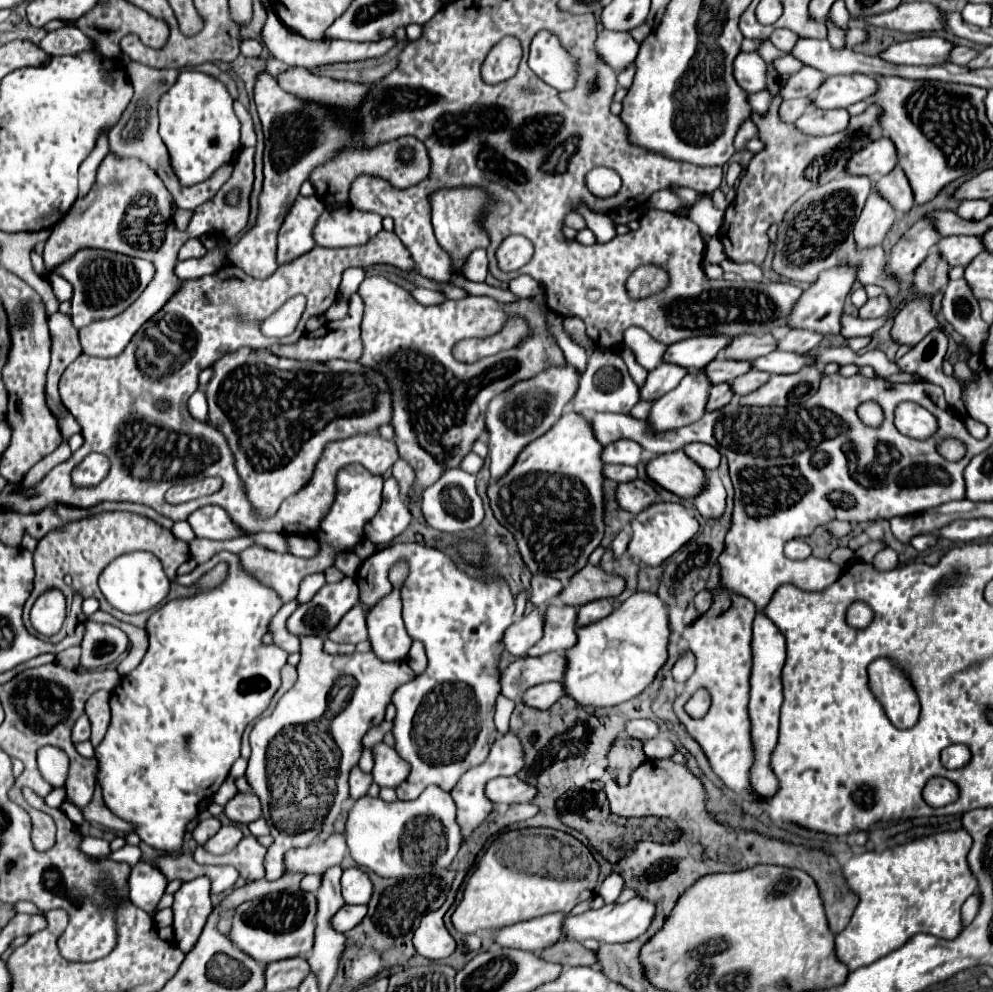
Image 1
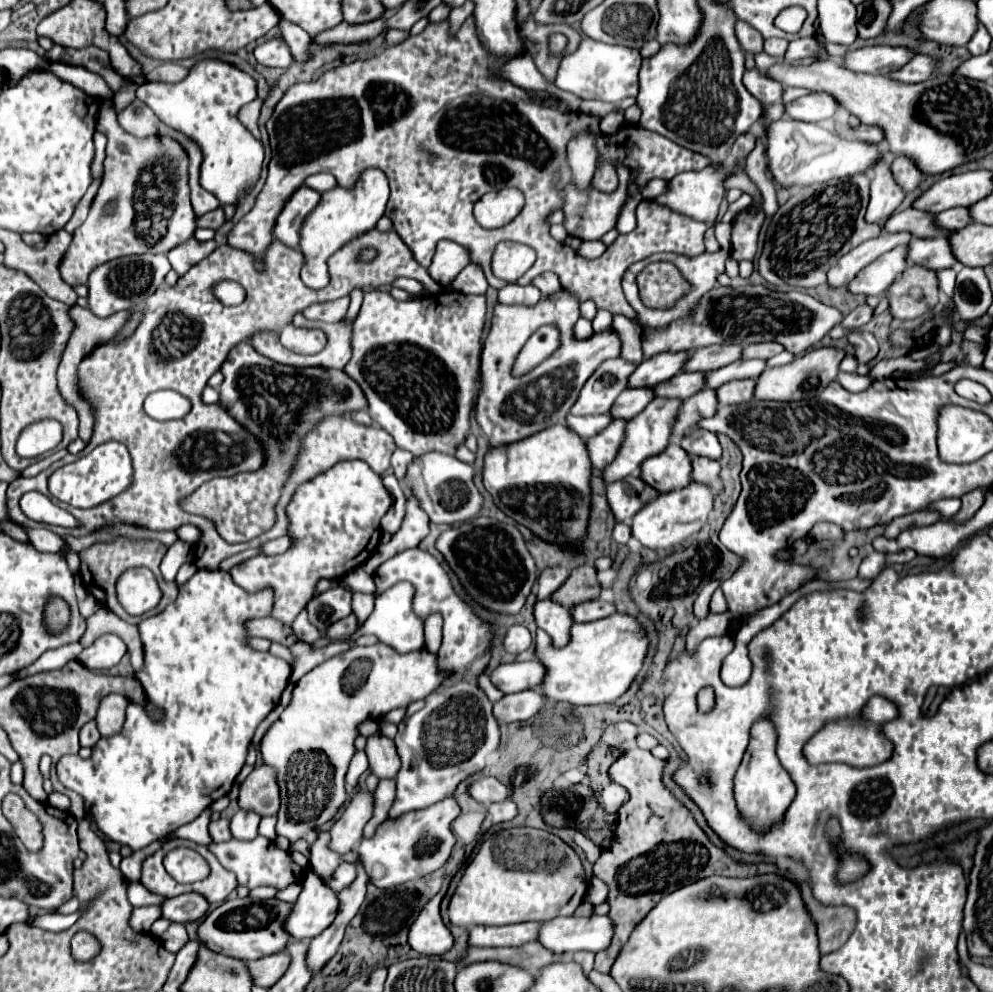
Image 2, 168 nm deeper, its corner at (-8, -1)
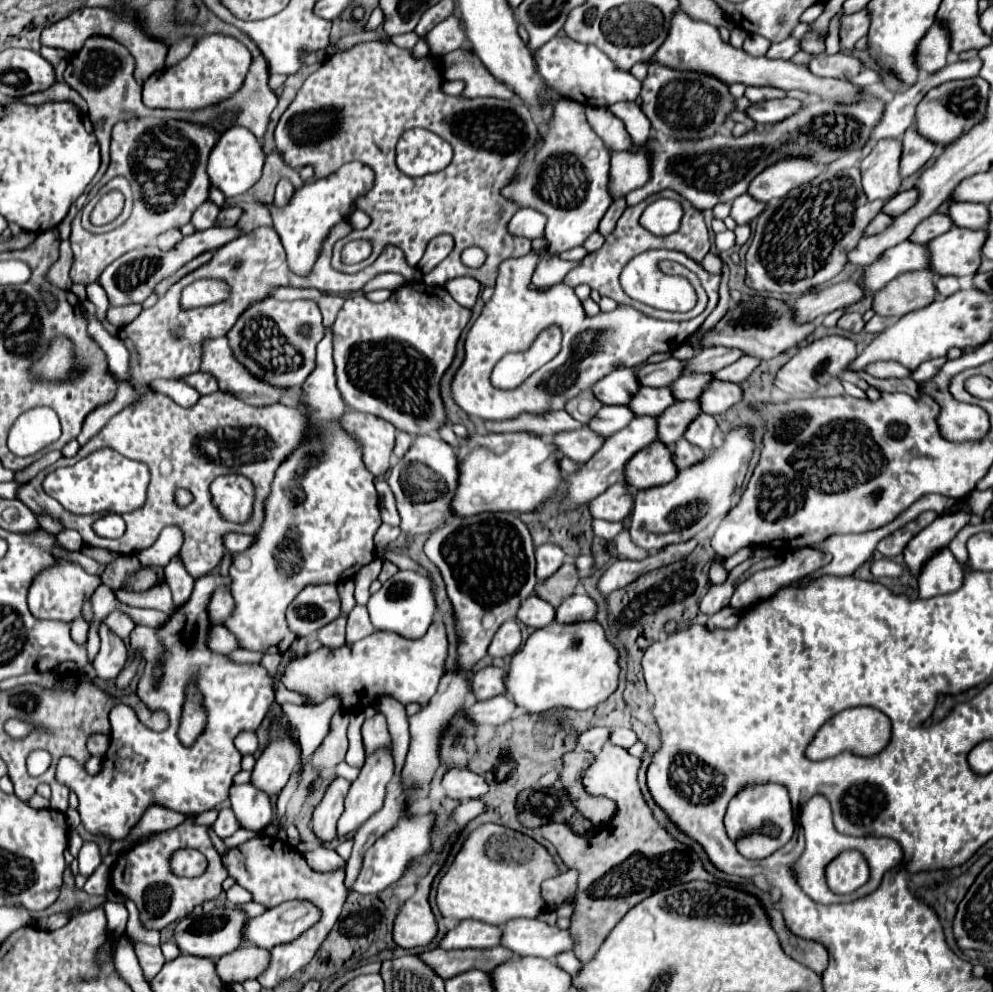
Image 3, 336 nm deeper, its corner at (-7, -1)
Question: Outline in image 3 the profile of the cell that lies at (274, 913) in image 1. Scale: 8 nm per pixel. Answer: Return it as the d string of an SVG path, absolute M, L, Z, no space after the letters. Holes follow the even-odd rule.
M221 906L215 908L207 914L201 914L197 918L183 918L181 922L177 922L173 940L177 942L177 946L181 948L181 952L193 954L193 956L203 956L203 958L221 958L237 948L241 948L241 944L245 942L245 936L241 934L241 930L245 930L245 922L249 922L249 916L233 906Z

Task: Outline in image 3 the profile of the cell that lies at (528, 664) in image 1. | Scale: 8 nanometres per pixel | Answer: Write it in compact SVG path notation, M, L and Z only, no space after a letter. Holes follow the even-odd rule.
M487 666L479 670L471 680L471 688L477 700L489 700L493 696L505 694L505 682L503 682L505 674L507 670L499 666Z

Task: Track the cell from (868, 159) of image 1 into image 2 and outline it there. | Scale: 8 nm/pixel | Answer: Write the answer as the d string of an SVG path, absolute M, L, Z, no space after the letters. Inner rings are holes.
M780 118L766 124L766 158L768 174L772 182L780 188L810 186L820 184L830 178L846 178L850 174L870 172L870 166L878 160L880 150L872 144L844 140L820 124L794 122L790 118Z

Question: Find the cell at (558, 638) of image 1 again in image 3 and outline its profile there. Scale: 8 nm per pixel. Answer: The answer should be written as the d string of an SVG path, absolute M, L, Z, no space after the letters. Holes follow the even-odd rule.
M529 596L521 604L521 608L517 612L517 618L527 626L543 628L543 626L547 626L555 620L555 608L549 606L549 602L541 600L539 596Z

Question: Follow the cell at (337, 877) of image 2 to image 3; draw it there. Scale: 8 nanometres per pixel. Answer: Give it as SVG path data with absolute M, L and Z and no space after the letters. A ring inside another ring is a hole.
M319 846L319 848L311 850L309 854L305 854L305 860L317 872L337 870L337 866L345 866L345 860L335 850L329 850L325 846Z

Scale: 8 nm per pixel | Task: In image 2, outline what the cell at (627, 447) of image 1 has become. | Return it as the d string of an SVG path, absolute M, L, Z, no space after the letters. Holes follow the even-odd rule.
M614 420L610 426L606 426L602 432L598 432L592 438L586 438L586 448L588 448L588 456L594 468L602 470L602 466L606 466L608 462L614 460L614 454L618 452L618 446L622 446L622 438L624 438L624 420Z

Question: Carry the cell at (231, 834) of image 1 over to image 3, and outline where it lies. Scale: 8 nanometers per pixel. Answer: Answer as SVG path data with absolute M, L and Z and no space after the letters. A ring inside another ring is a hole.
M250 782L234 784L229 790L229 800L233 804L235 818L241 828L251 832L261 832L273 816L271 800L265 792L253 788Z

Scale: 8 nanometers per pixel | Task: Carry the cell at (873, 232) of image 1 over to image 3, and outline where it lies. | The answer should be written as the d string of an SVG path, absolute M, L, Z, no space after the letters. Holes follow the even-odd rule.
M887 138L873 146L871 154L861 162L863 190L867 198L873 200L891 200L901 188L899 176L899 158L901 142Z

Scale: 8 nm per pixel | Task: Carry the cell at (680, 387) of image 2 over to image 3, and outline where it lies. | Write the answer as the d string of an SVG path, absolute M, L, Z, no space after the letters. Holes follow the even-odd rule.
M643 386L635 394L635 398L629 402L629 408L633 408L635 416L659 416L673 402L675 402L675 398L673 398L673 392L669 386L665 386L665 388Z

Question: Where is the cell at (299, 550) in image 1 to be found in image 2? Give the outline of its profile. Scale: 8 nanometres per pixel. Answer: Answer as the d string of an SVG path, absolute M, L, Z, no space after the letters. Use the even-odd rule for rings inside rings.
M282 536L282 538L276 538L276 540L264 542L264 544L260 546L260 552L272 556L272 554L282 554L282 552L286 552L288 548L290 548L290 538L288 538L288 536Z

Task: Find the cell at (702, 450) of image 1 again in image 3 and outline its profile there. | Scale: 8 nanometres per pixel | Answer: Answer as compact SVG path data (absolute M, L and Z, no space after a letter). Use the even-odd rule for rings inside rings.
M699 414L687 428L685 432L685 438L699 446L701 450L705 452L711 452L713 450L713 434L717 430L717 424L715 424L715 418L709 416L709 414Z

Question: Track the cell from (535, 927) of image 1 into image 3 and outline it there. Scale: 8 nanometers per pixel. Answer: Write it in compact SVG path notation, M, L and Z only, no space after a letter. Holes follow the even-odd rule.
M463 920L441 940L441 948L493 948L501 942L501 928L477 920Z

